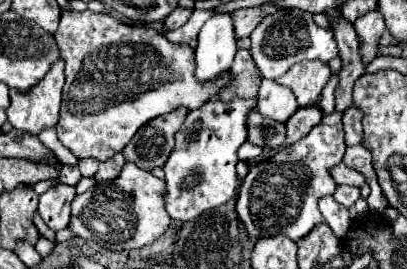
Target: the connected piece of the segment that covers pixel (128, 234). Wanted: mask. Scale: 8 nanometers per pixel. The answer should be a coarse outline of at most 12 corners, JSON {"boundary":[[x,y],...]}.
{"boundary":[[125,163],[73,199],[69,229],[113,251],[167,231],[165,183]]}

